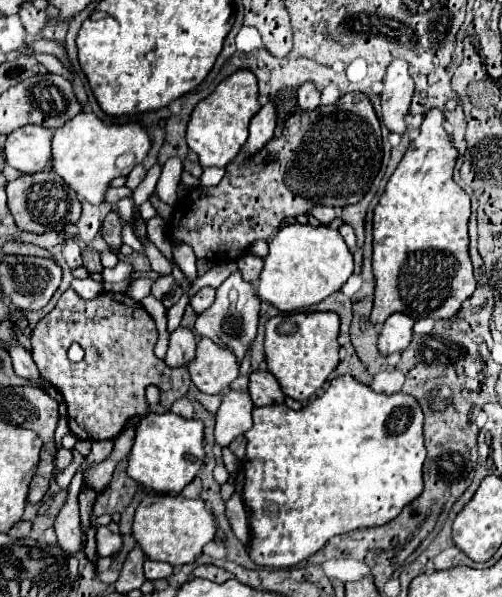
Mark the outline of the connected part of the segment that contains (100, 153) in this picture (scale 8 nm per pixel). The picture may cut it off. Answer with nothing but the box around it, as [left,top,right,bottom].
[52,113,150,205]

